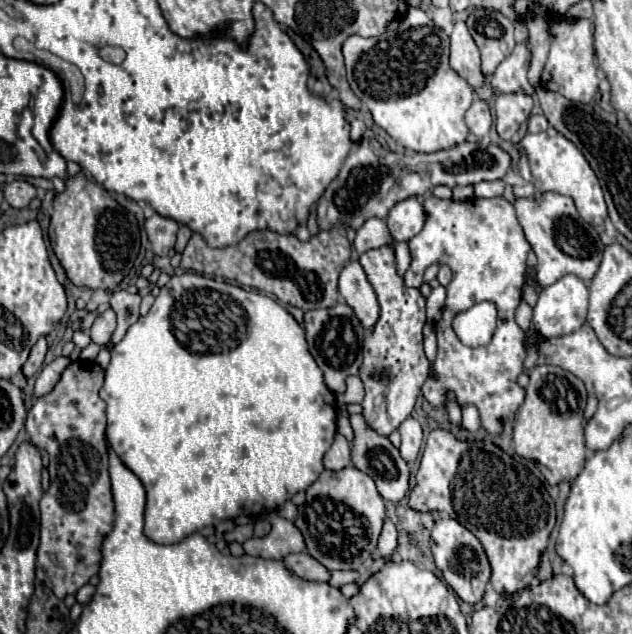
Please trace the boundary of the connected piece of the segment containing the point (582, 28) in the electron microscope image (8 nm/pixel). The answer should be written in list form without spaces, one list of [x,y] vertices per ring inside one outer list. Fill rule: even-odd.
[[[552,17],[550,35],[552,35],[552,47],[542,73],[542,85],[550,91],[558,91],[566,95],[566,99],[590,103],[598,93],[598,75],[596,75],[598,67],[596,67],[596,53],[592,45],[594,43],[592,21],[590,19],[558,21],[558,17]]]

